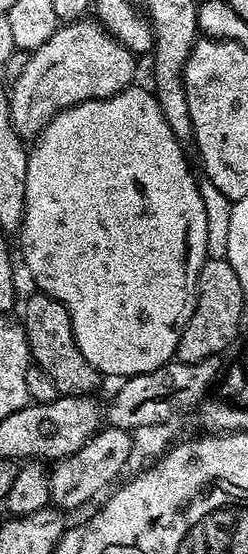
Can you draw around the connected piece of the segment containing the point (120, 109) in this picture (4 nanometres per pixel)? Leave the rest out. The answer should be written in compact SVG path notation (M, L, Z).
M131 84L126 89L121 90L119 94L114 94L111 98L90 98L87 102L81 102L75 106L70 106L66 110L61 110L55 118L50 121L47 126L42 129L42 133L33 139L32 145L29 147L26 155L26 179L24 180L24 212L22 213L22 228L20 231L20 239L22 238L22 262L26 265L26 270L30 273L29 281L41 293L47 294L50 298L54 298L60 304L64 304L64 308L68 308L68 316L72 320L72 332L76 336L76 344L80 348L80 352L84 352L84 360L88 360L88 364L92 364L99 372L99 375L106 376L111 374L117 380L125 380L131 378L134 374L143 374L144 372L152 372L156 368L160 368L166 362L171 361L177 355L178 345L180 344L180 336L184 332L184 328L188 324L188 320L192 316L192 312L196 308L196 300L198 299L198 277L200 276L200 268L206 263L208 251L206 245L210 242L210 218L206 215L206 202L202 199L202 194L198 191L198 186L194 183L194 178L190 175L190 166L186 163L186 154L183 143L178 141L178 137L172 132L172 128L168 128L168 120L164 116L164 112L160 108L157 97L149 89L141 90L138 84Z

